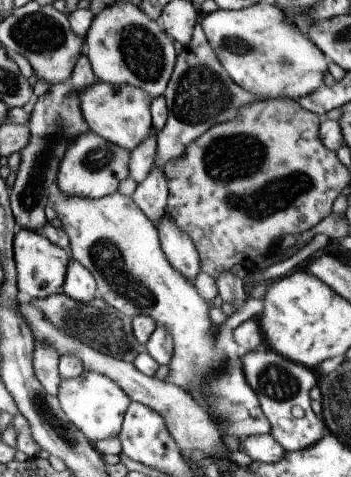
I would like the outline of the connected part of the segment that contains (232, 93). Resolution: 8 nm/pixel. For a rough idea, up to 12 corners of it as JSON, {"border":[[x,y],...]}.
{"border":[[199,21],[165,92],[156,168],[257,100]]}

